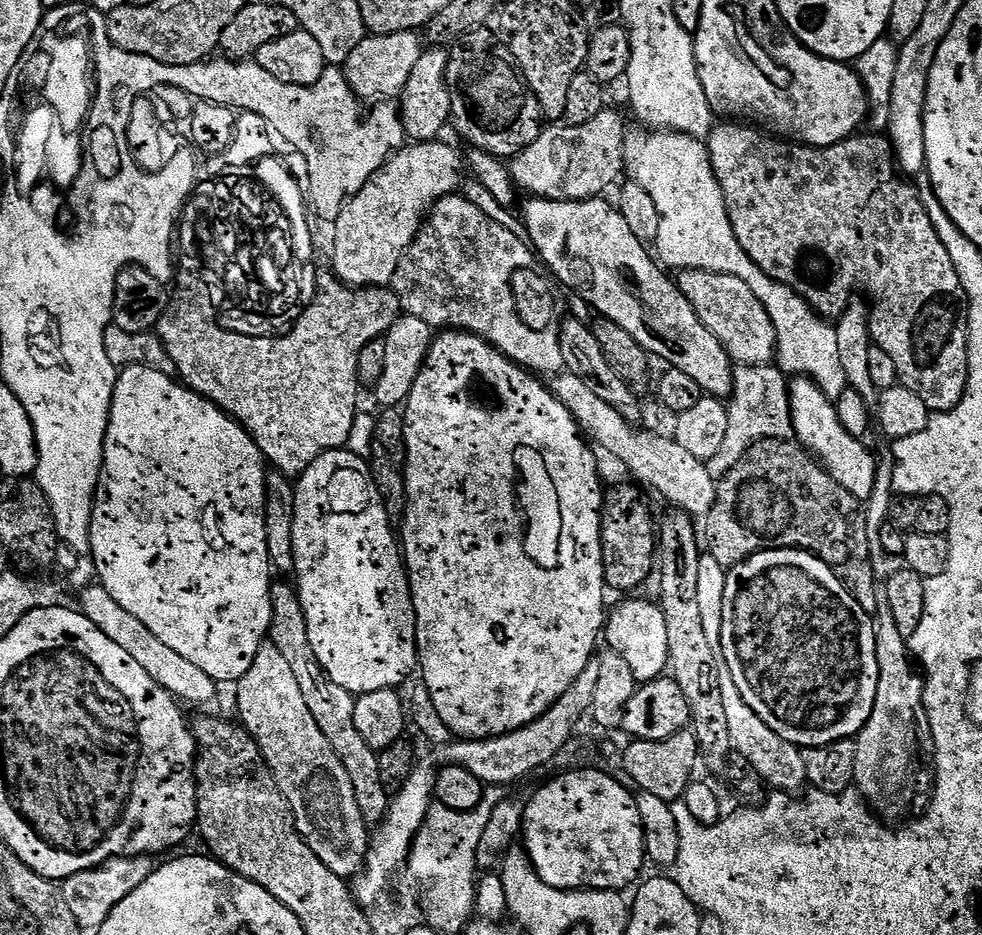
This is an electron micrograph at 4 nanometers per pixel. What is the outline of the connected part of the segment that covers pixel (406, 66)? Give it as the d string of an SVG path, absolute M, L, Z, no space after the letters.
M399 32L385 36L368 34L342 65L342 71L352 91L361 101L392 102L403 92L406 82L410 82L410 74L418 63L421 51L422 40L416 32Z

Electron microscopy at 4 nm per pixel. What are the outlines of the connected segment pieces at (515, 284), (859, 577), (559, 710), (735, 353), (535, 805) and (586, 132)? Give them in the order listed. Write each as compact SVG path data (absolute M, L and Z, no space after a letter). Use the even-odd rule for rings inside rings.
M453 194L441 200L435 208L431 209L430 215L426 220L426 227L421 231L414 243L405 250L404 257L400 259L400 265L394 274L390 287L396 293L396 297L399 298L401 309L409 316L422 318L422 322L426 322L432 329L470 332L473 336L478 336L488 344L491 344L507 360L511 360L513 364L519 364L521 368L533 374L541 374L540 372L559 373L564 368L564 358L562 356L562 350L556 350L557 346L560 345L560 340L554 340L552 338L552 334L554 334L554 319L558 314L556 313L552 288L544 278L545 273L541 271L542 264L535 251L523 239L521 240L506 225L499 224L492 216L487 216L478 205L471 204L468 200L463 200L460 194Z
M763 440L754 445L747 456L736 463L736 465L728 471L724 476L719 477L716 485L716 501L714 506L708 512L706 517L708 523L708 544L706 540L707 551L711 554L725 570L736 567L741 564L746 557L754 552L761 551L765 548L799 548L802 552L812 552L819 560L826 562L836 572L836 576L844 585L846 590L858 602L858 606L862 606L862 610L866 613L875 613L876 596L878 600L878 584L876 588L876 578L872 570L872 552L868 549L868 535L870 529L868 526L868 517L862 511L861 501L855 500L846 490L842 490L842 486L838 486L838 482L834 482L834 478L824 471L823 467L799 443L792 440Z
M581 678L573 682L570 690L558 698L558 702L546 714L542 714L533 724L527 724L517 732L505 736L494 736L490 740L466 740L452 742L441 747L438 754L448 766L465 768L474 774L485 786L509 786L523 776L531 777L533 772L552 758L573 739L576 723L591 709L594 702L595 679Z
M689 268L678 276L680 292L694 306L694 314L722 342L726 354L740 366L768 366L776 359L776 331L770 314L754 298L754 290L730 274L718 274Z
M587 768L557 775L532 801L527 801L522 827L523 847L546 886L554 886L564 892L591 890L619 893L620 888L631 889L641 879L640 871L646 865L644 830L640 824L636 796L621 785L615 775L607 776L604 772Z
M599 112L582 126L548 126L526 150L511 157L512 183L542 200L595 200L619 178L624 166L624 120L616 112Z

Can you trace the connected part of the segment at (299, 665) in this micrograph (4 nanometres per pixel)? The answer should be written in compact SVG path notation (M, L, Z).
M280 578L272 586L272 631L270 642L278 646L282 658L290 665L290 671L298 686L302 689L302 698L306 698L306 706L310 706L310 714L314 714L314 722L318 722L318 730L326 734L326 742L334 746L334 754L342 758L342 766L346 766L346 774L350 774L350 782L354 782L354 798L358 798L358 810L362 810L362 818L370 826L378 826L388 812L390 794L382 786L382 774L378 774L378 752L366 744L354 724L354 712L357 697L342 690L338 682L334 682L322 670L318 658L314 654L314 646L310 646L310 634L306 630L306 618L300 605L300 593L287 579Z

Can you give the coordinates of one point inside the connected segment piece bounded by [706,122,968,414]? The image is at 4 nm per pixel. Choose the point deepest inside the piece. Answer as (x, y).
(825, 222)

